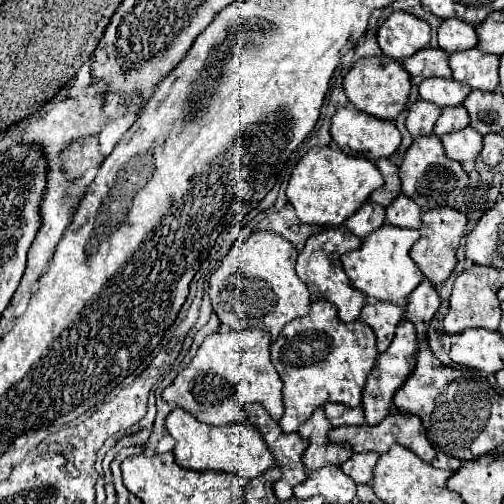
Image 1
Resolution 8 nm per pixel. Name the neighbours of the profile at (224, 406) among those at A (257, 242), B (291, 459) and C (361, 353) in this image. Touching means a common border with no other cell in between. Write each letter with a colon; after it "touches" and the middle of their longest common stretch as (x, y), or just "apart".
A: touches (252, 328)
B: touches (262, 407)
C: touches (280, 379)

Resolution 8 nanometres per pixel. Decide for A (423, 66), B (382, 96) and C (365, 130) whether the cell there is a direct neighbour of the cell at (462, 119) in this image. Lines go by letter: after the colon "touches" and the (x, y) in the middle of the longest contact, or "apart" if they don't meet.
A: apart
B: apart
C: apart

